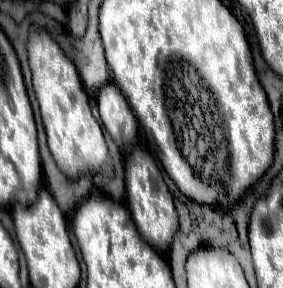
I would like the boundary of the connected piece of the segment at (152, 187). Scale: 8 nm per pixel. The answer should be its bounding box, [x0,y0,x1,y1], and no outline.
[125,147,179,253]

